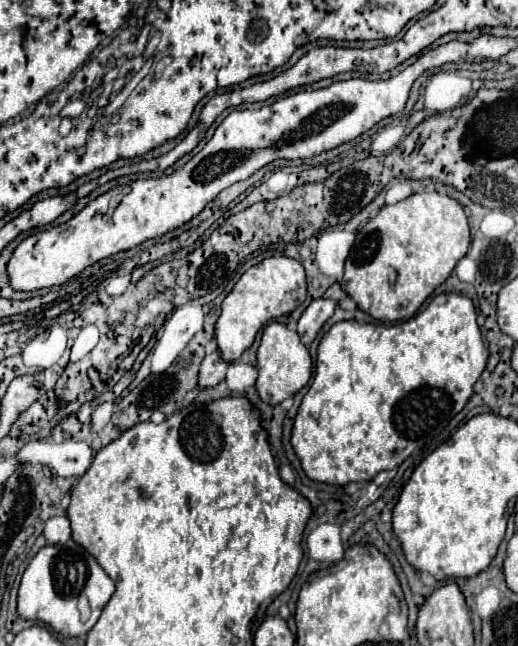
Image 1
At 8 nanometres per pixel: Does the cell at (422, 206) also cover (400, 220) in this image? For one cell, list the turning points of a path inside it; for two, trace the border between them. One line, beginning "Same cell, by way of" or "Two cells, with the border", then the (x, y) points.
Same cell, by way of (401, 218)

